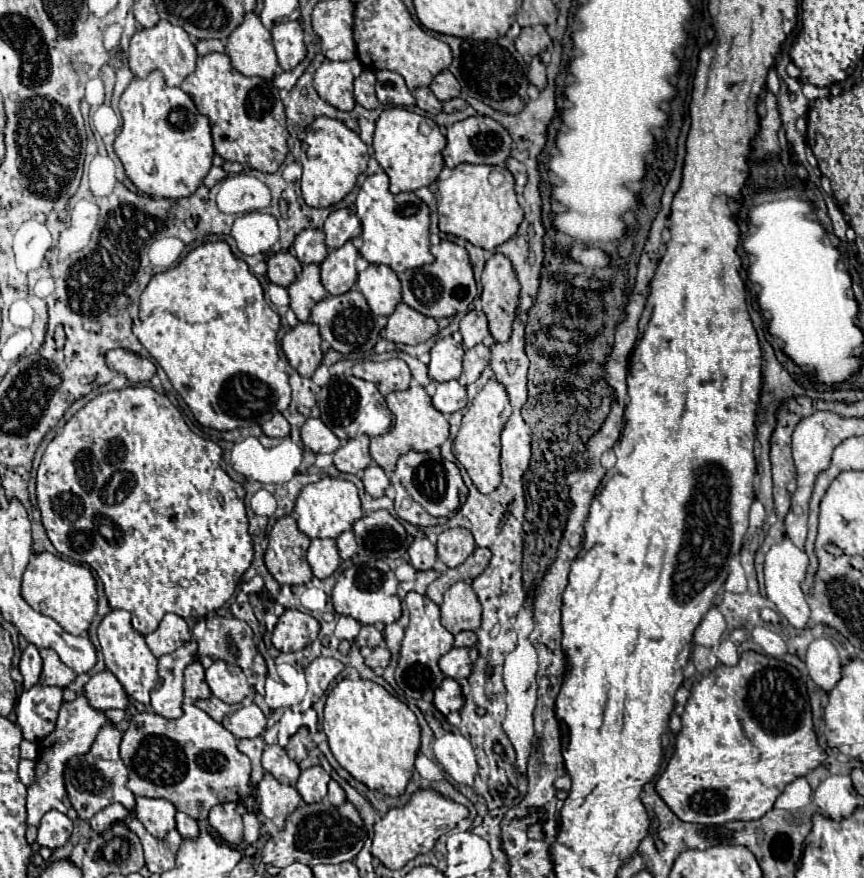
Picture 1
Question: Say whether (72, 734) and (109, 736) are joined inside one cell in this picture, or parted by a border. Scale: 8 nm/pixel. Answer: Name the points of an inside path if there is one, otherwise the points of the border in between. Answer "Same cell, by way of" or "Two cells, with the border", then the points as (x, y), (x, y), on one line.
Two cells, with the border (72, 808), (64, 781), (66, 765), (72, 757), (85, 755), (90, 751), (102, 727), (112, 724)

